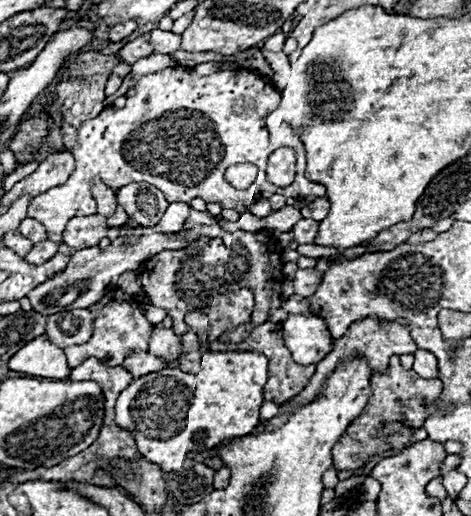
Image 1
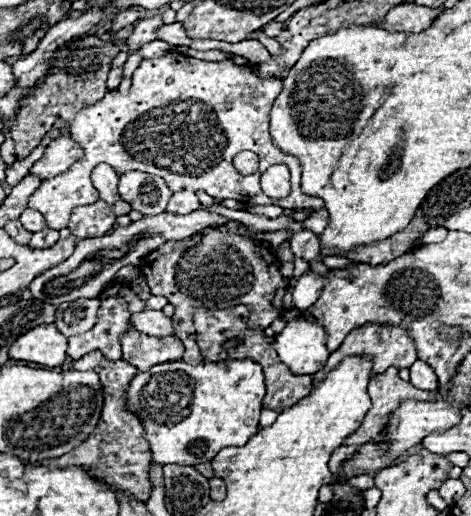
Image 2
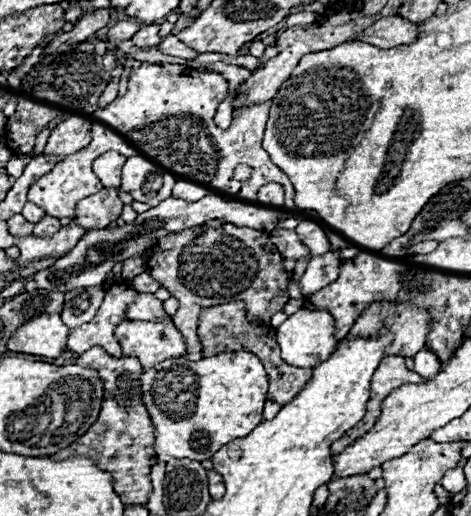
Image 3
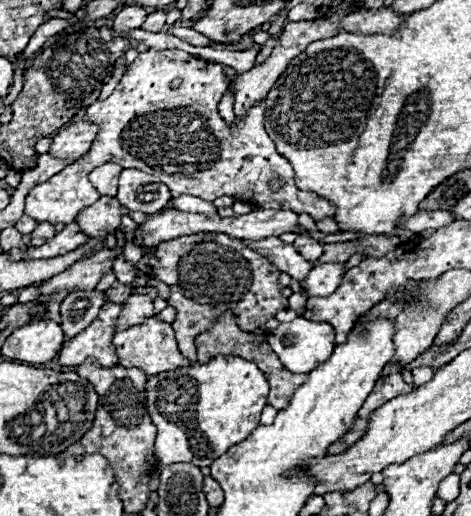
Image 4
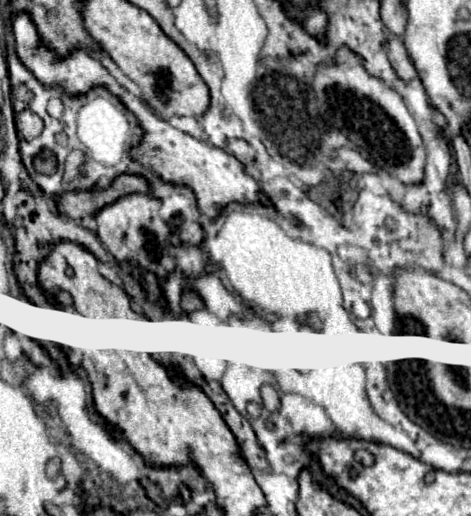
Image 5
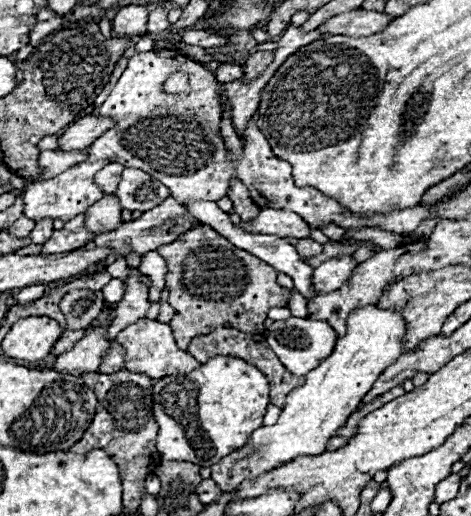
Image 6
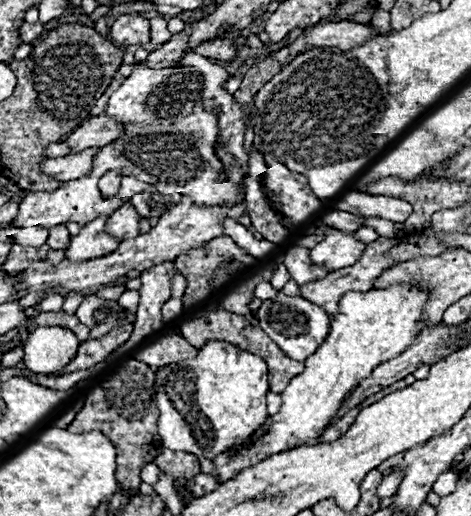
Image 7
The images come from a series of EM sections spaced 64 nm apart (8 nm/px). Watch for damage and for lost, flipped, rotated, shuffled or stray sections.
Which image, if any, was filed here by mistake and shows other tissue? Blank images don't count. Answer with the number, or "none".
5

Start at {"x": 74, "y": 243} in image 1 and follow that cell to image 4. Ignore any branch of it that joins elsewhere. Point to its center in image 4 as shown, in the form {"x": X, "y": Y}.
{"x": 97, "y": 221}

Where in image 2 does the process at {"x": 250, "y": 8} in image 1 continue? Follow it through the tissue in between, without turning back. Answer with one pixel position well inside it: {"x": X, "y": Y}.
{"x": 239, "y": 6}

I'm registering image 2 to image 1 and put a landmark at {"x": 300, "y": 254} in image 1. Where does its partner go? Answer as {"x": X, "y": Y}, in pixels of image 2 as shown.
{"x": 297, "y": 265}

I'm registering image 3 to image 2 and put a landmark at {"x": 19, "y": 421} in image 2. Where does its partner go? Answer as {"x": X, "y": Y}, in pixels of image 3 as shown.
{"x": 20, "y": 417}

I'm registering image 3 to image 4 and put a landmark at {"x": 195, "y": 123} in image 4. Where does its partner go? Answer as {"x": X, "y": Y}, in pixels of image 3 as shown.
{"x": 191, "y": 136}

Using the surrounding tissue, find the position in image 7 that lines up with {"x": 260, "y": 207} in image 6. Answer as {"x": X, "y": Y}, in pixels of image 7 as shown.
{"x": 282, "y": 222}

